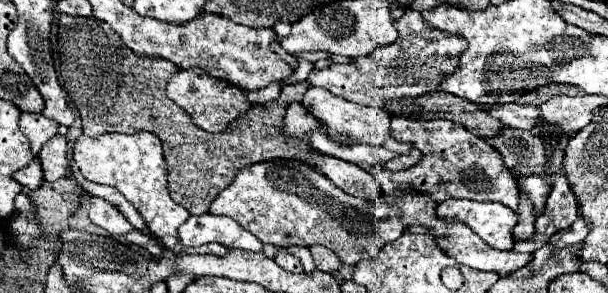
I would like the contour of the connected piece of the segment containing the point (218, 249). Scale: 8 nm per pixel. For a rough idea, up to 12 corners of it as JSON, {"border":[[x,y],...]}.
{"border":[[205,244],[193,248],[191,254],[225,256],[229,248],[223,244]]}

